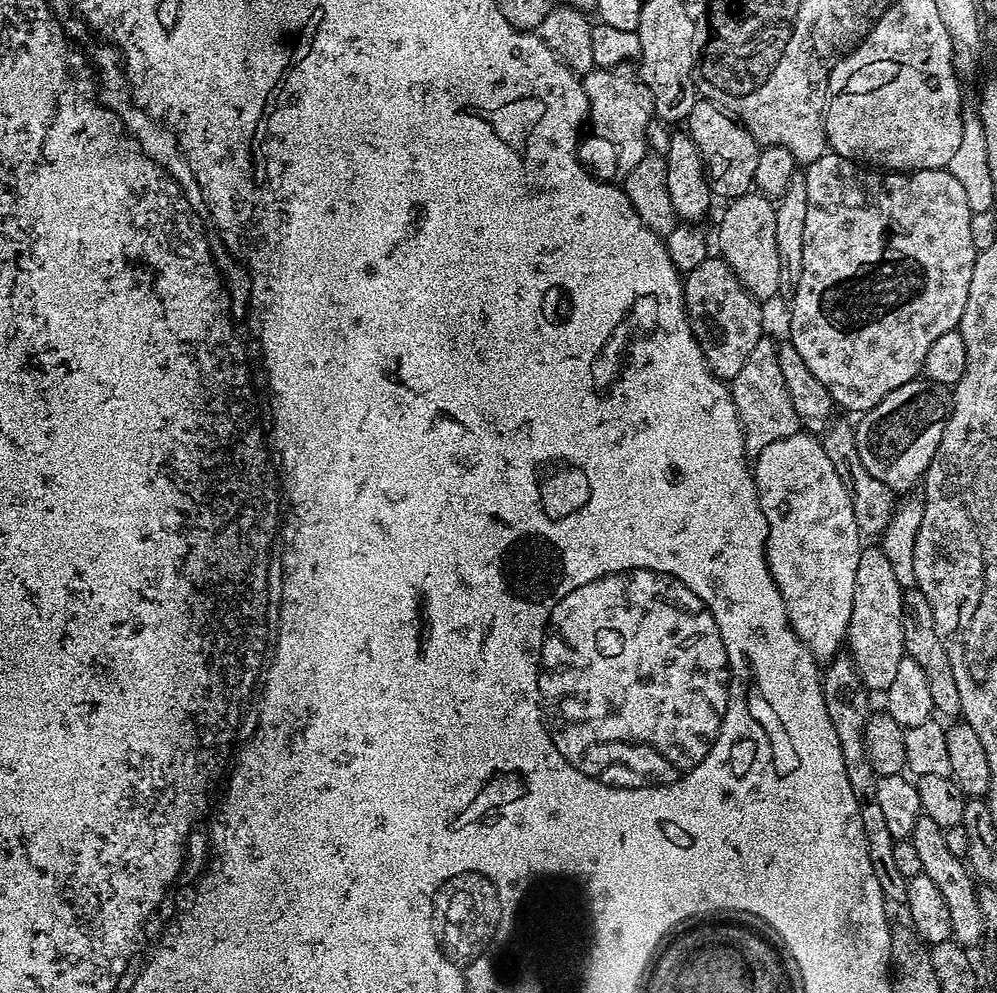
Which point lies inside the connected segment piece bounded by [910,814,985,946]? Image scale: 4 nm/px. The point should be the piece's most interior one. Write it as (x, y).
(959, 889)

